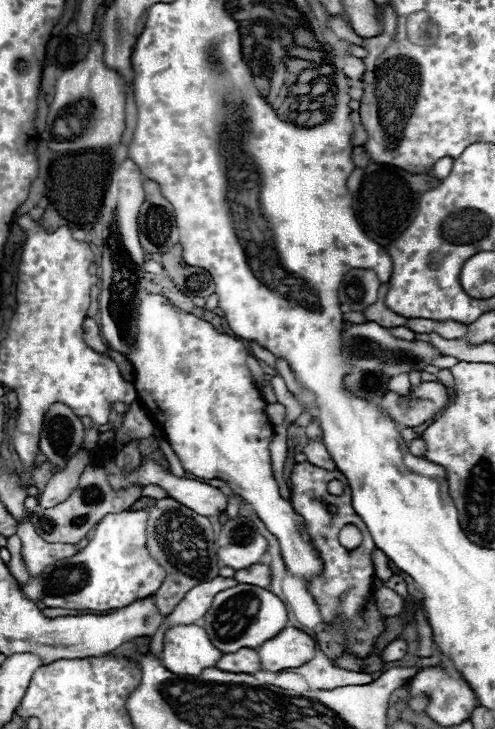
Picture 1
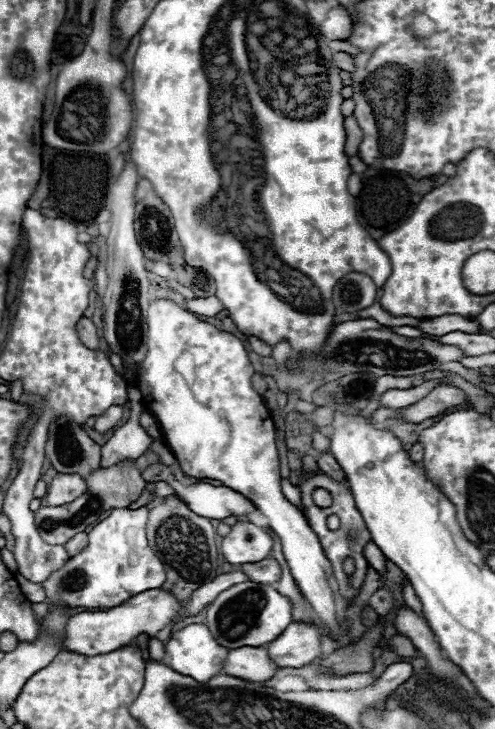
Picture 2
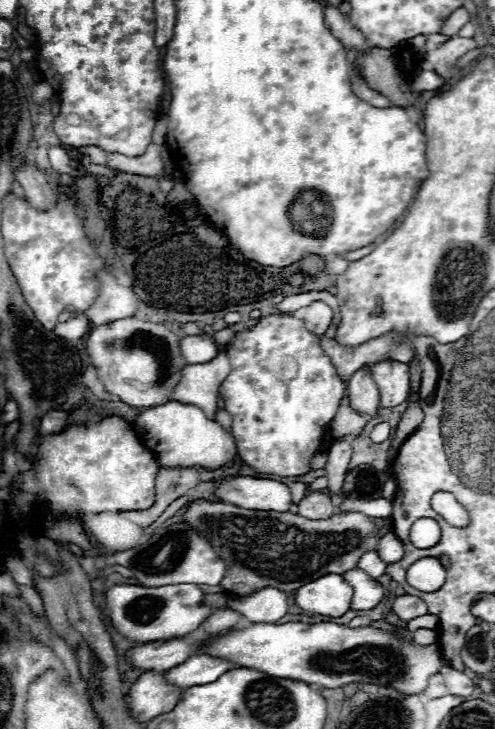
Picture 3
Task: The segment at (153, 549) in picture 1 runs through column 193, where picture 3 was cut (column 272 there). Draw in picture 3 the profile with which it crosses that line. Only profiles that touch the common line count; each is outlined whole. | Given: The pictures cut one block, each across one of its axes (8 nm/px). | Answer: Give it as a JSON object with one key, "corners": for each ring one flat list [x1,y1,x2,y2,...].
{"corners":[[194,500,182,522,206,538,226,562,226,576,220,586,230,596,250,596,262,588,294,592,320,576,344,574,356,568,364,552,376,550,382,538,362,512,336,512,326,520,308,520,292,512,248,510,226,502]]}

